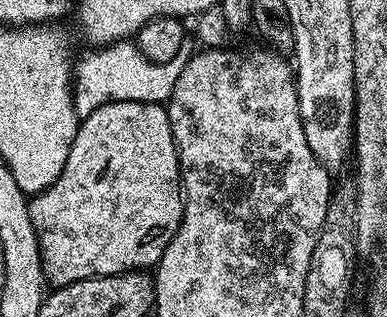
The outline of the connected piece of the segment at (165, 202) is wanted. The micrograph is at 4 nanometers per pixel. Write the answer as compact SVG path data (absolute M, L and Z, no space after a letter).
M126 101L105 104L79 122L60 177L41 195L33 196L32 214L43 232L54 234L54 243L62 254L54 259L54 271L67 284L99 275L157 268L160 257L180 229L183 206L178 150L165 106Z

